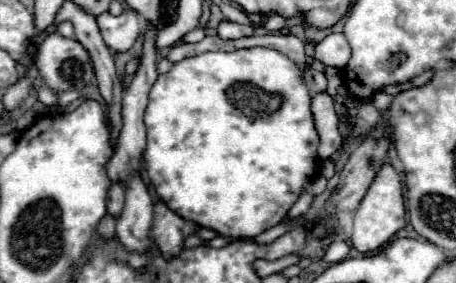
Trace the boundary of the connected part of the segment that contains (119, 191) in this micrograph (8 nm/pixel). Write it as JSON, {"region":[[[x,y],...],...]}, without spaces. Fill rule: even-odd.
{"region":[[[113,184],[109,188],[109,198],[107,198],[107,212],[117,218],[123,212],[123,204],[125,204],[125,188],[121,184]]]}

